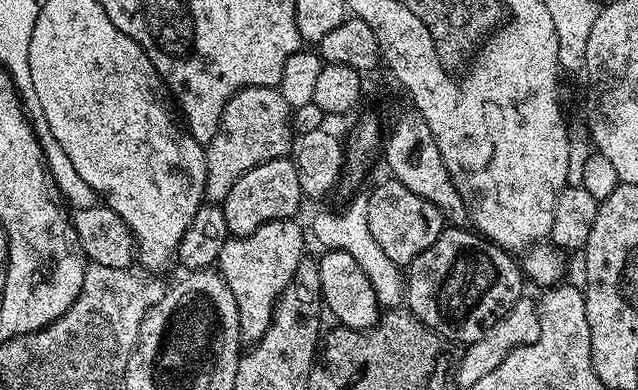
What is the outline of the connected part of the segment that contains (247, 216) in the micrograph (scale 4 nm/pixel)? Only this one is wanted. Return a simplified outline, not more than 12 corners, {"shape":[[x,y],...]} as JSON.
{"shape":[[289,157],[251,167],[220,202],[230,234],[296,218]]}

